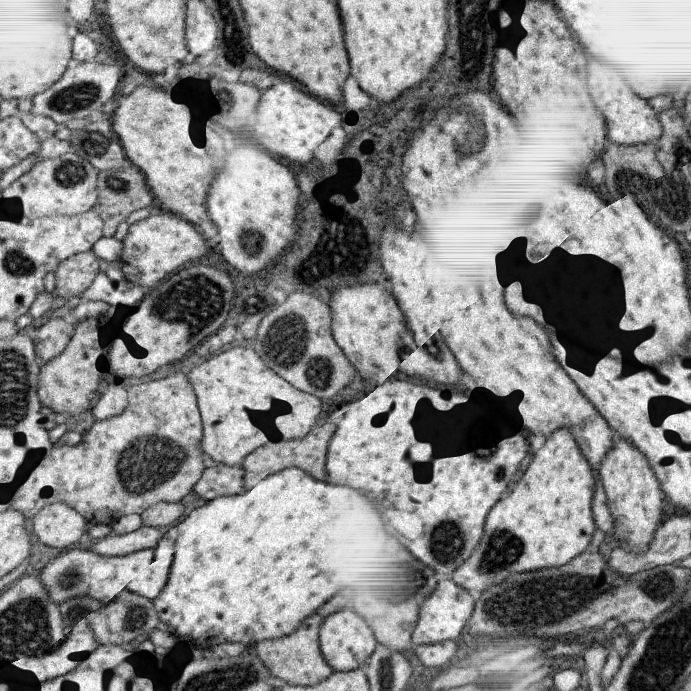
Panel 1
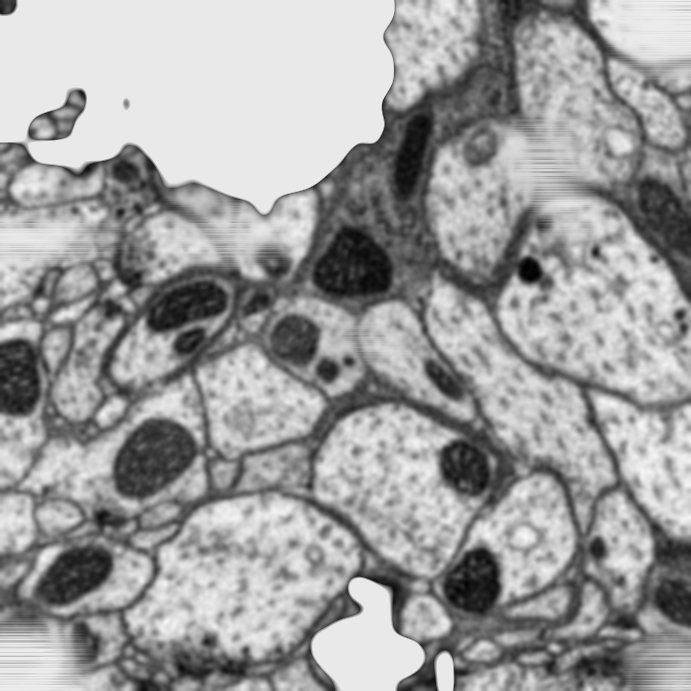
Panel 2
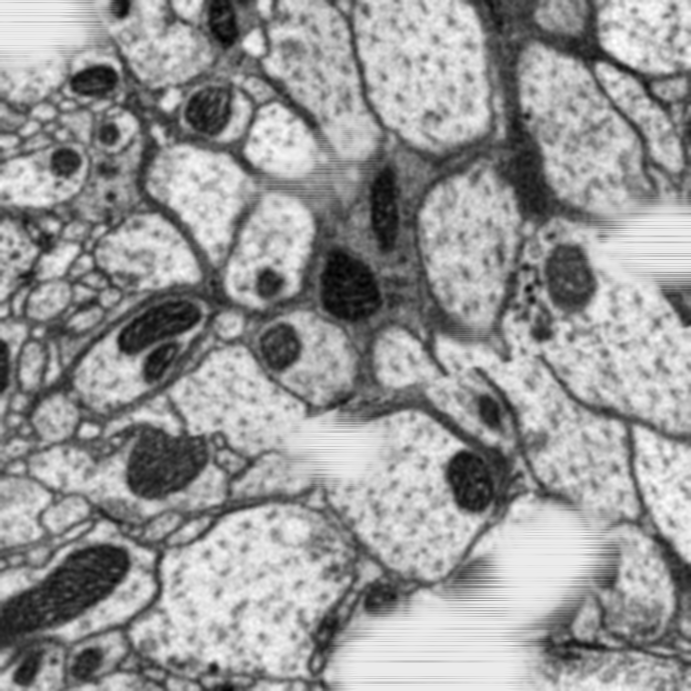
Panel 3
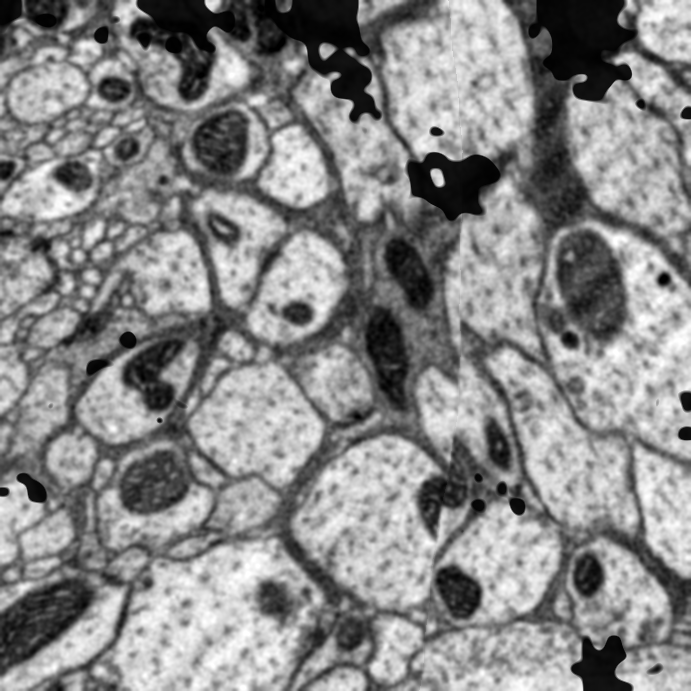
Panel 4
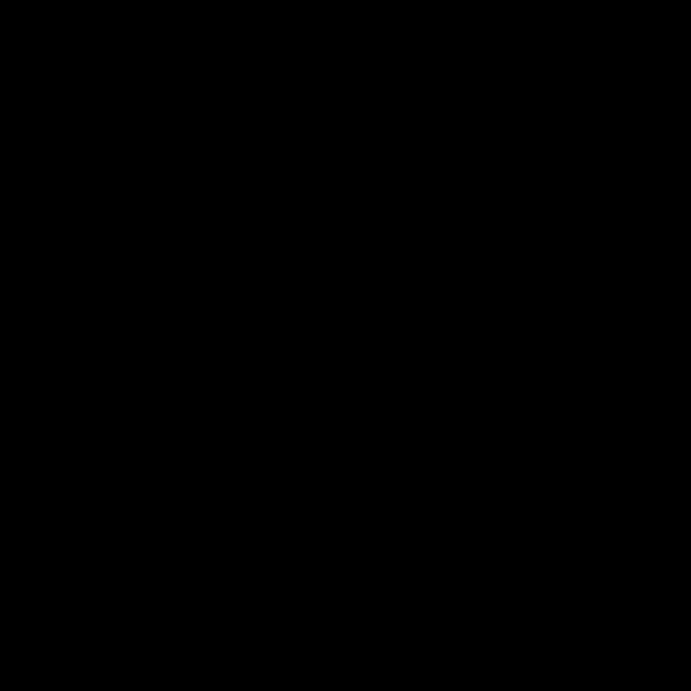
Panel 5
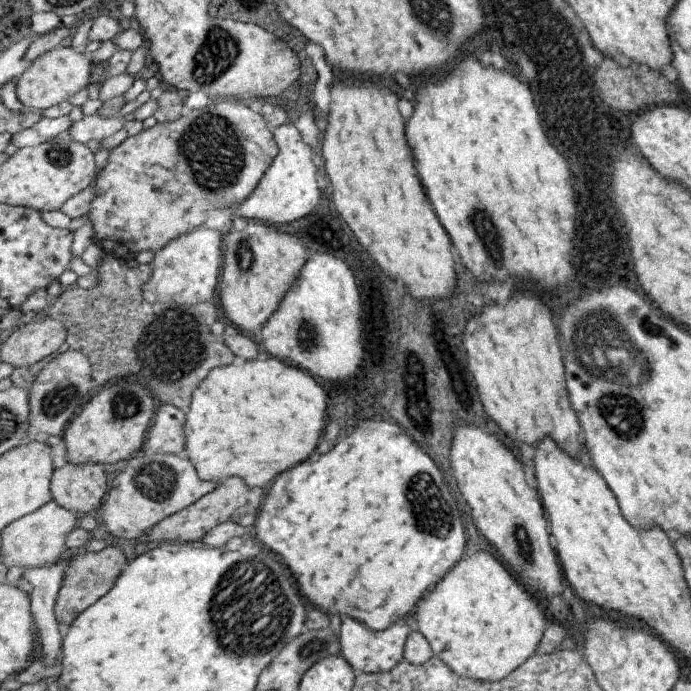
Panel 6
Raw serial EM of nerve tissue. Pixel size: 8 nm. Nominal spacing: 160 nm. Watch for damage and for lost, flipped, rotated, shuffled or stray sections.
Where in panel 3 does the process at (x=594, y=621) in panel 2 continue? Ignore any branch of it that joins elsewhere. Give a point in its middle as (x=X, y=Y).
(x=586, y=620)

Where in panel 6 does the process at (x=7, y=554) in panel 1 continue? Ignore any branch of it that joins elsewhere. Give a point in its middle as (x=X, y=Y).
(x=22, y=482)

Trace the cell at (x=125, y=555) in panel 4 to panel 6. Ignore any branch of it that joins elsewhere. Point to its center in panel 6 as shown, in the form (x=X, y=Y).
(x=90, y=577)

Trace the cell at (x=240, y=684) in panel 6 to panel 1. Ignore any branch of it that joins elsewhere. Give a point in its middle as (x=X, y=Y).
(x=263, y=556)

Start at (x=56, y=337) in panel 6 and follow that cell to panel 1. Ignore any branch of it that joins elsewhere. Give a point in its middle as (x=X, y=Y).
(x=73, y=278)

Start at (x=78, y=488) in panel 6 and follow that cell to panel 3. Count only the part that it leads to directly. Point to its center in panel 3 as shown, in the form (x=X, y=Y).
(x=57, y=420)

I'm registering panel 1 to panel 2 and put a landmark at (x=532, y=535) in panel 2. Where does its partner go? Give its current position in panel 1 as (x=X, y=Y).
(x=543, y=527)

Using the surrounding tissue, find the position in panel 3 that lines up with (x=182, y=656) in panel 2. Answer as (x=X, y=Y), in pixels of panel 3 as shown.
(x=198, y=654)

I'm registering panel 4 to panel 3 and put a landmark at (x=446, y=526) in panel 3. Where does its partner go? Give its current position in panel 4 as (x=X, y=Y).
(x=429, y=546)

